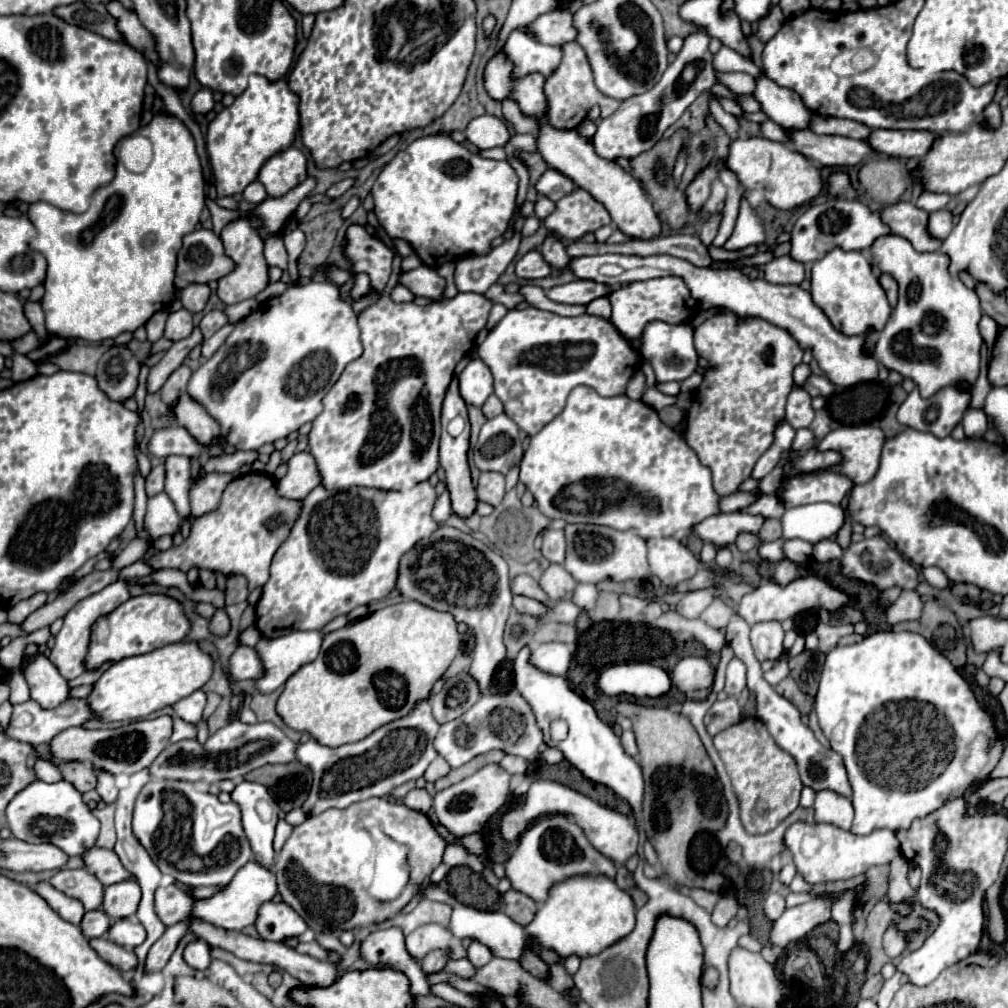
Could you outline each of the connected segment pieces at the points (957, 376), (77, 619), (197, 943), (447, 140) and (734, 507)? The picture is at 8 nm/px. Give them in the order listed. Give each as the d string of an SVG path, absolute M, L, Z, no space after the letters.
M889 234L875 240L871 258L881 272L891 274L899 284L899 302L883 332L877 334L877 362L913 380L923 398L931 398L955 384L961 390L967 384L967 390L971 390L981 370L983 336L979 332L979 320L983 312L979 296L949 274L947 256L941 252L917 252L901 236Z
M119 578L115 582L111 582L109 586L105 586L101 592L95 592L83 600L79 600L71 610L69 614L65 616L65 624L61 628L61 632L55 636L55 646L51 650L51 656L49 660L55 664L55 668L59 670L59 674L65 678L65 680L73 680L77 678L79 674L85 672L83 668L83 660L85 660L85 654L87 654L87 644L89 644L89 628L91 624L99 618L99 616L105 616L107 612L113 612L123 600L129 600L129 584Z
M199 938L193 940L193 942L189 942L189 944L185 946L185 950L183 950L183 958L185 958L185 962L187 962L191 968L195 968L195 970L207 968L207 964L211 962L209 944L203 942L203 940L199 940Z
M425 136L411 142L401 150L377 176L373 184L373 200L377 220L389 238L405 240L413 246L415 254L429 268L439 268L447 262L457 262L463 256L485 256L491 252L491 242L503 236L509 218L515 210L517 198L517 172L509 162L485 160L471 154L463 144L457 144L451 136Z
M737 492L733 496L723 496L723 498L719 498L719 510L737 512L737 510L749 506L753 500L755 500L755 496L751 492Z

